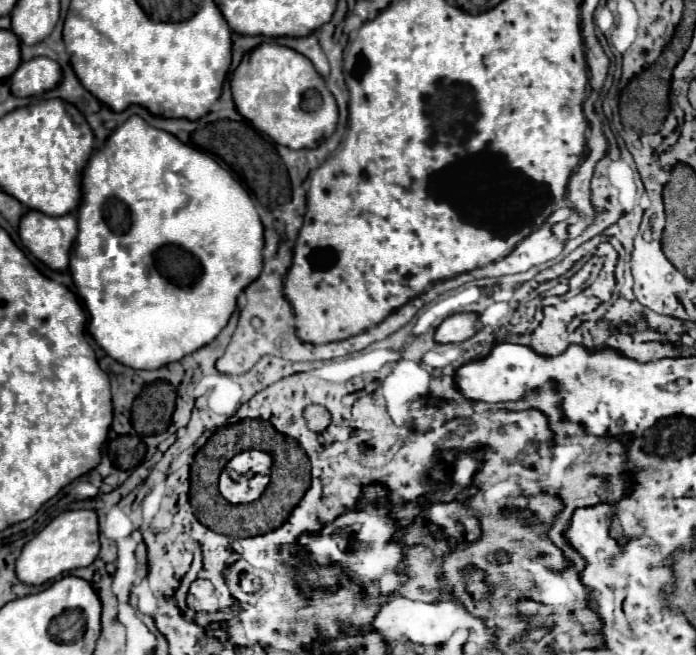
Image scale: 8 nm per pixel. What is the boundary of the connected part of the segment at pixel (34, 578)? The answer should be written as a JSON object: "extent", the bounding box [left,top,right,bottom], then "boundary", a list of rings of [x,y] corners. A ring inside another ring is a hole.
{"extent":[17,510,99,586],"boundary":[[[67,510],[51,520],[33,540],[25,544],[21,556],[17,558],[17,578],[23,584],[39,586],[55,580],[63,572],[89,566],[99,554],[99,526],[97,514],[93,510]]]}

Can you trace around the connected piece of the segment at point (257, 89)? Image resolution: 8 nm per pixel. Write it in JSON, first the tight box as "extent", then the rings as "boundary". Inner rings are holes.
{"extent":[231,44,339,150],"boundary":[[[261,44],[245,54],[231,76],[231,90],[237,112],[277,144],[293,150],[315,148],[335,132],[339,112],[333,94],[311,60],[291,48]]]}

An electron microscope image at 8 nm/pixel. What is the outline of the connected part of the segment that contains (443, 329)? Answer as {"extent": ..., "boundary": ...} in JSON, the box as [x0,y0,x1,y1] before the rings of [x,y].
{"extent":[435,314,477,342],"boundary":[[[455,314],[445,318],[435,330],[435,342],[463,342],[475,334],[477,314]]]}

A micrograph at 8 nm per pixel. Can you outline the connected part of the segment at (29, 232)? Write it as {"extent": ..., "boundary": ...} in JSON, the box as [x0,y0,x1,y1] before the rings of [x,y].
{"extent":[19,210,77,272],"boundary":[[[29,210],[21,218],[19,236],[23,246],[51,270],[65,272],[69,268],[69,250],[77,238],[77,218],[65,214],[59,218]]]}

